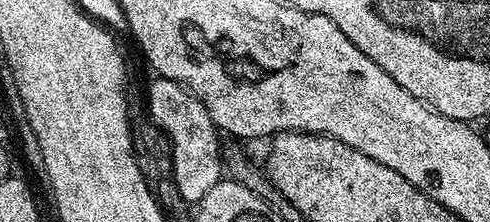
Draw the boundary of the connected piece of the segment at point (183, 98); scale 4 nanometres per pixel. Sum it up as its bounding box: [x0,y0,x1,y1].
[147,77,224,204]

